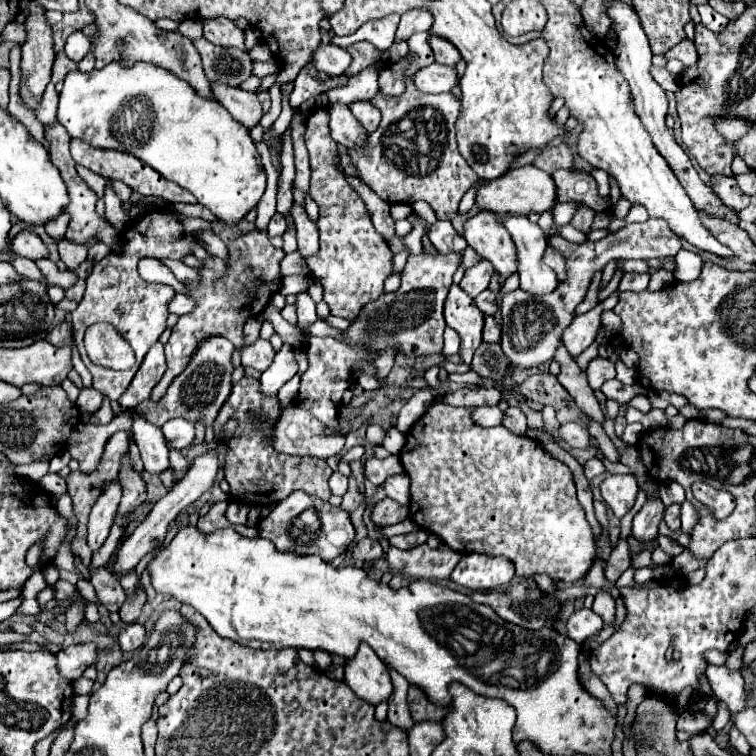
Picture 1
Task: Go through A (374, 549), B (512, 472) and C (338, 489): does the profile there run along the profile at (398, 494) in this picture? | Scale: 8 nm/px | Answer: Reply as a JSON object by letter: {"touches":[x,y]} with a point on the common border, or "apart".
{"A":"apart","B":{"touches":[409,487]},"C":"apart"}

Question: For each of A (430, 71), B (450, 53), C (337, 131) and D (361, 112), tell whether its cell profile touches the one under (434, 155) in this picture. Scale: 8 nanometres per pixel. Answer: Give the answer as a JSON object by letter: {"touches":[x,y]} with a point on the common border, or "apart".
{"A":{"touches":[421,90]},"B":{"touches":[431,48]},"C":{"touches":[358,144]},"D":{"touches":[380,116]}}

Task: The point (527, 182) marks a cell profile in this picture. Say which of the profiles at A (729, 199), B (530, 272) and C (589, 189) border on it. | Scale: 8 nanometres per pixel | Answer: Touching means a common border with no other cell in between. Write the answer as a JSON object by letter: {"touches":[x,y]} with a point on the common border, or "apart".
{"A":"apart","B":{"touches":[514,214]},"C":{"touches":[555,185]}}

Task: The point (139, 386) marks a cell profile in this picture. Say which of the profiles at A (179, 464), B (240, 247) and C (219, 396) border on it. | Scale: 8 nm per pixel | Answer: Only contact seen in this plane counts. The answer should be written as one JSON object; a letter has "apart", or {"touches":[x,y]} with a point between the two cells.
{"A":"apart","B":{"touches":[157,383]},"C":{"touches":[140,401]}}

